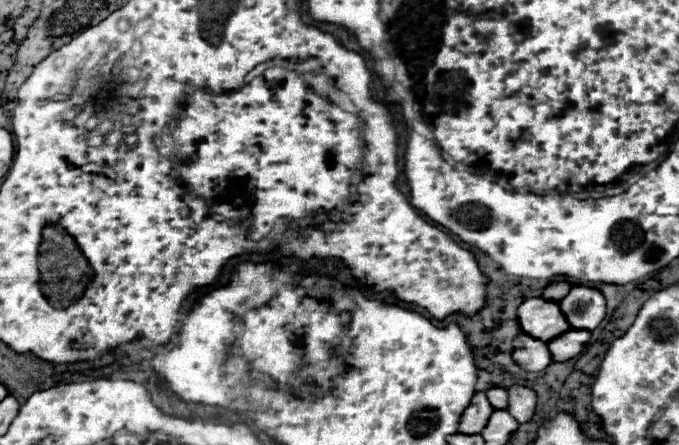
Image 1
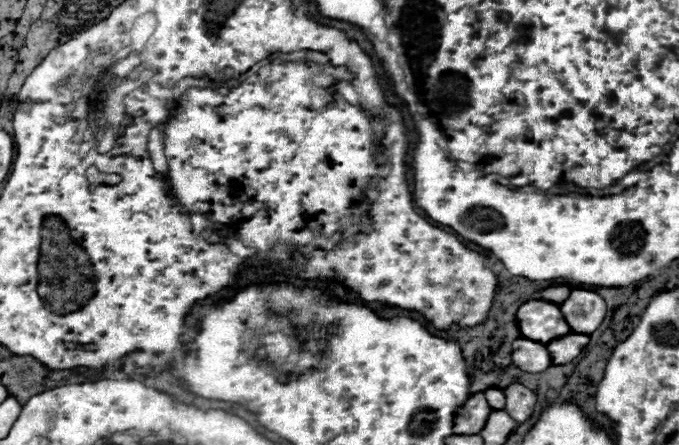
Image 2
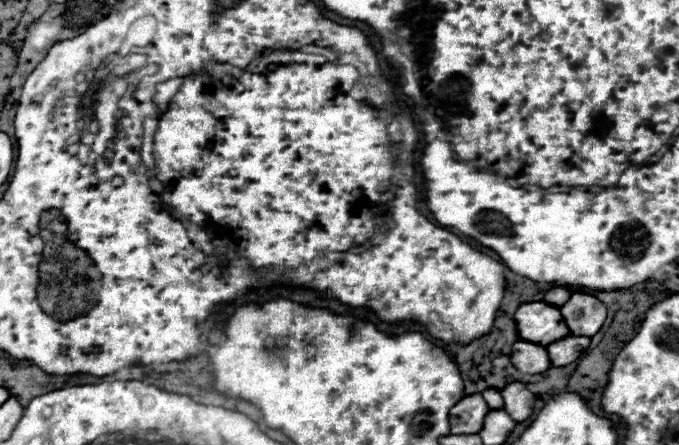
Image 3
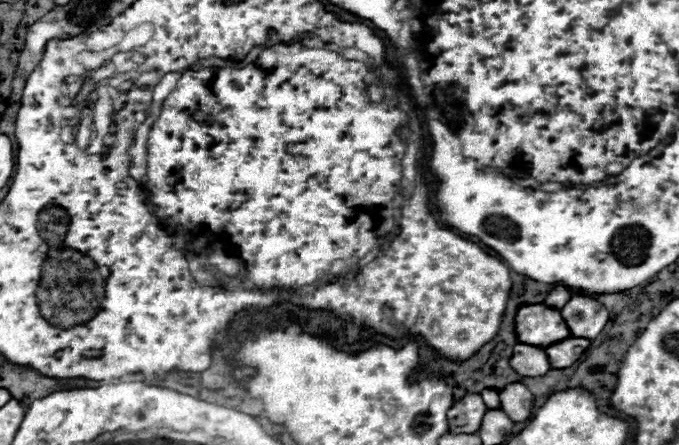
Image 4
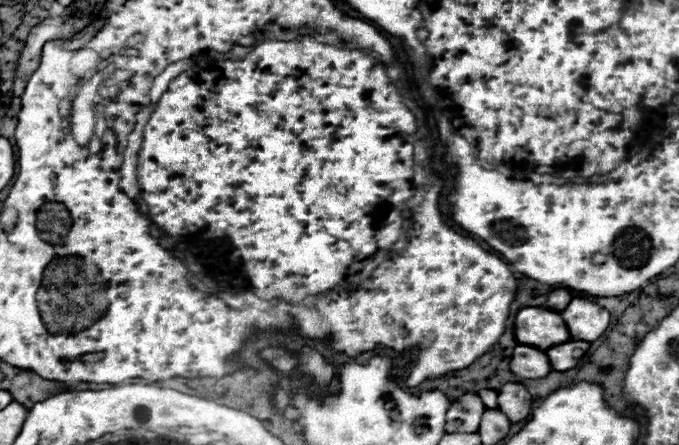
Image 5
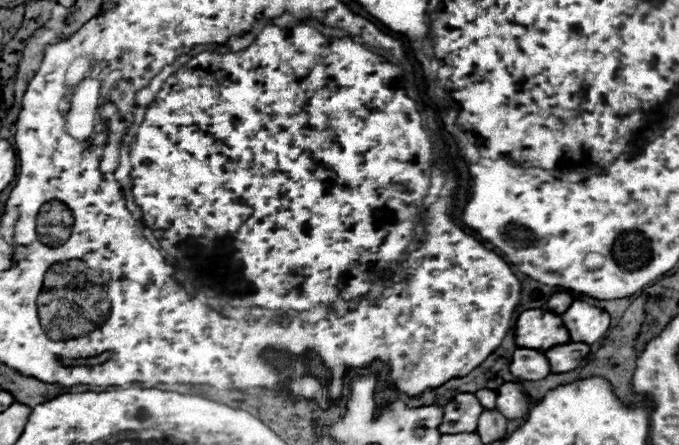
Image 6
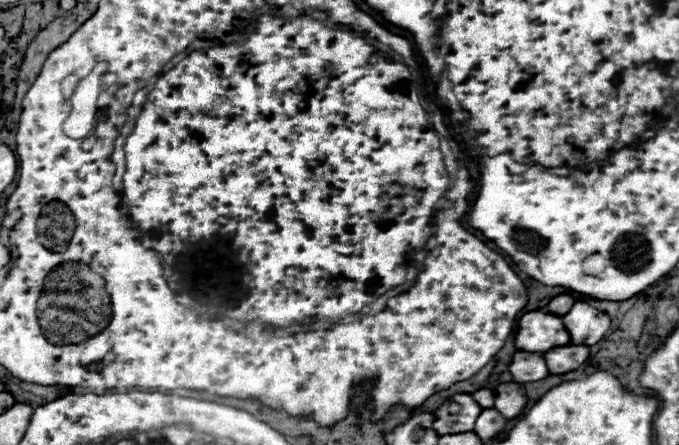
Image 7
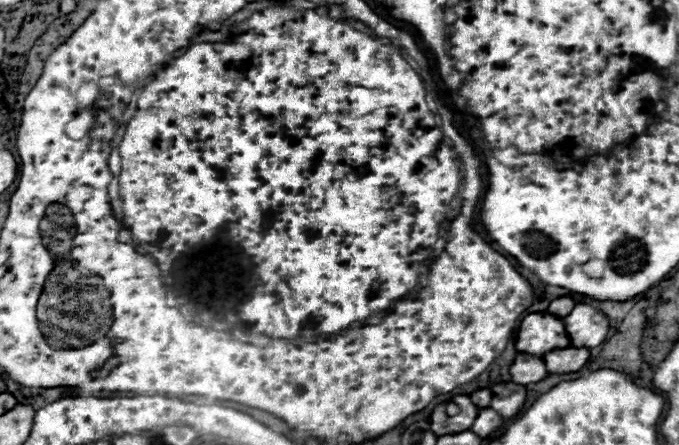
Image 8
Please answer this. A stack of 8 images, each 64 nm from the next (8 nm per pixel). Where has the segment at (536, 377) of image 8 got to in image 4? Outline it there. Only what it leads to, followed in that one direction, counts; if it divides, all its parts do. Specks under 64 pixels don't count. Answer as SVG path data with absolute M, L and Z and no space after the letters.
M518 342L514 346L510 366L512 366L512 370L516 370L522 376L544 376L550 370L546 352L538 346L530 346L530 344L522 344L522 342Z

